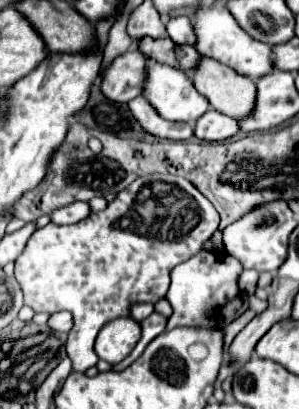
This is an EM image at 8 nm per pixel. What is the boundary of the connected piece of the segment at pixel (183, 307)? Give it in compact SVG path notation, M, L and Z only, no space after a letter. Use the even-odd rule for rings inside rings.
M198 251L188 261L176 265L170 273L172 283L166 293L166 299L174 309L172 317L168 319L166 329L190 327L190 325L218 327L216 321L210 321L206 317L206 311L224 307L228 299L232 299L240 293L238 283L236 283L240 273L242 273L242 265L234 257L228 257L226 253L220 253L220 251Z

